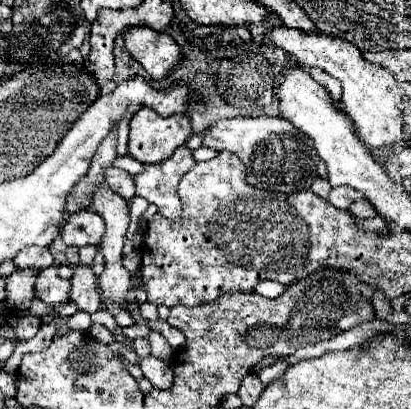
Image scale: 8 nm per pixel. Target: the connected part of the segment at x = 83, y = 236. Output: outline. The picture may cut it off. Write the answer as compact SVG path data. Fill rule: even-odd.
M79 211L79 213L69 215L63 229L63 239L65 243L75 245L75 247L93 245L99 249L103 233L105 233L105 223L97 213Z

